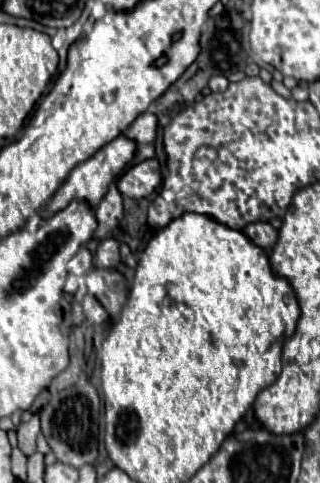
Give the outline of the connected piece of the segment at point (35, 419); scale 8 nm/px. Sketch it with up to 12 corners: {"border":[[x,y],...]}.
{"border":[[39,413],[17,427],[19,449],[25,455],[35,453],[39,435]]}

